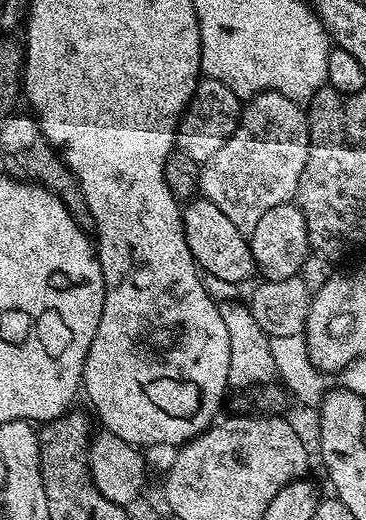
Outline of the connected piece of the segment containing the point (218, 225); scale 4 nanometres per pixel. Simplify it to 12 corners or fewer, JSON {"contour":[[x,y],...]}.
{"contour":[[203,195],[183,206],[186,247],[228,285],[257,272],[248,238]]}

